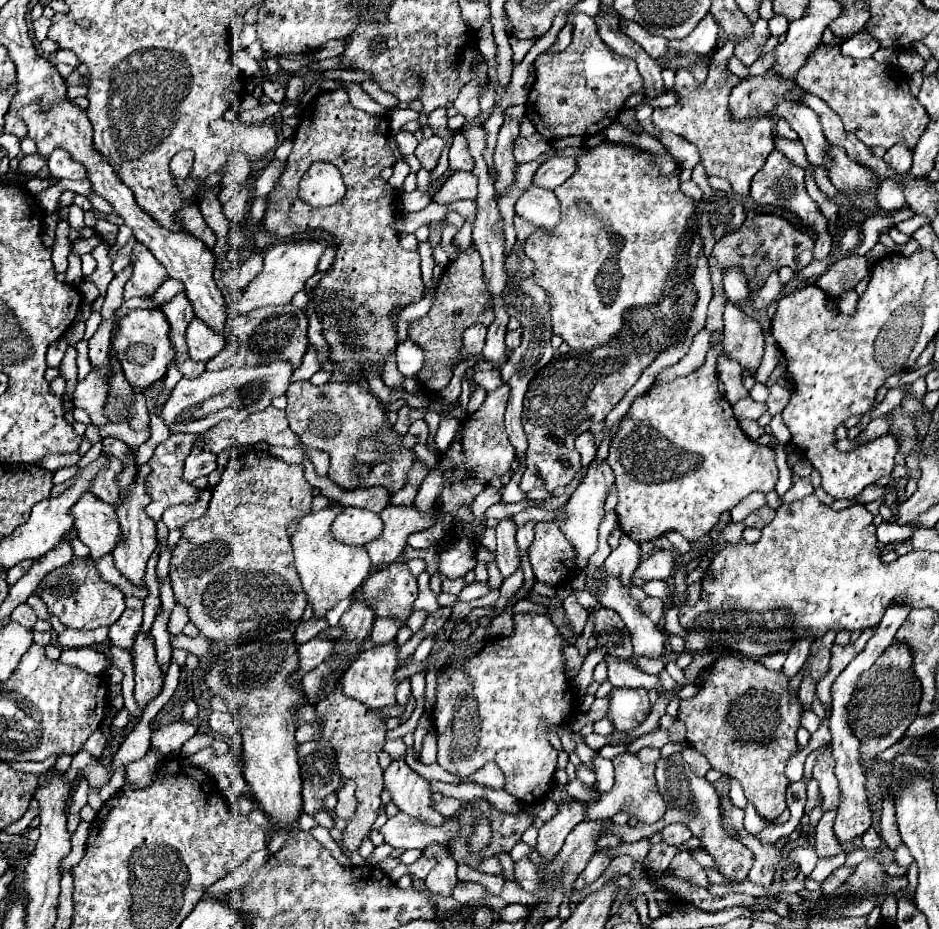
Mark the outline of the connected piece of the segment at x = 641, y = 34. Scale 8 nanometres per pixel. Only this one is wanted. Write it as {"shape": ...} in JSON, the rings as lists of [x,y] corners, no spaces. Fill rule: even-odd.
{"shape":[[[622,19],[620,29],[622,29],[630,39],[634,39],[652,59],[660,59],[660,57],[664,59],[664,55],[668,55],[668,47],[666,47],[668,39],[650,35],[642,25],[638,25],[638,23],[630,21],[630,19]]]}

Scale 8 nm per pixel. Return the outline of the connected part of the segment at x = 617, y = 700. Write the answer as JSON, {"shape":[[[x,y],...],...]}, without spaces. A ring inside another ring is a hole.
{"shape":[[[612,689],[610,693],[610,707],[608,717],[614,723],[618,731],[630,731],[636,729],[640,723],[646,721],[652,705],[648,701],[646,689]]]}

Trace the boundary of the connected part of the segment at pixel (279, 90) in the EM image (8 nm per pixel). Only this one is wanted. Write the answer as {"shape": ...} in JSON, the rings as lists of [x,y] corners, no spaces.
{"shape":[[[263,79],[262,89],[264,89],[264,95],[270,97],[274,103],[280,103],[284,101],[284,93],[286,93],[286,87],[276,83],[276,81],[270,81],[270,79]]]}

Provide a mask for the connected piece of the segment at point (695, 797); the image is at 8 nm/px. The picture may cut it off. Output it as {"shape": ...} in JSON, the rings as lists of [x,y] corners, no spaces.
{"shape":[[[676,753],[668,759],[660,759],[656,763],[656,781],[658,781],[658,791],[660,795],[664,797],[666,805],[668,805],[668,811],[664,815],[664,821],[666,823],[684,823],[690,827],[692,835],[696,839],[700,839],[700,847],[714,857],[716,865],[718,865],[718,871],[732,879],[734,883],[742,883],[748,879],[748,871],[754,863],[754,853],[744,847],[740,841],[732,839],[726,829],[722,827],[722,817],[720,817],[720,807],[718,807],[718,795],[712,787],[712,783],[708,783],[706,779],[702,777],[696,777],[690,769],[688,763],[684,763],[682,755]]]}

